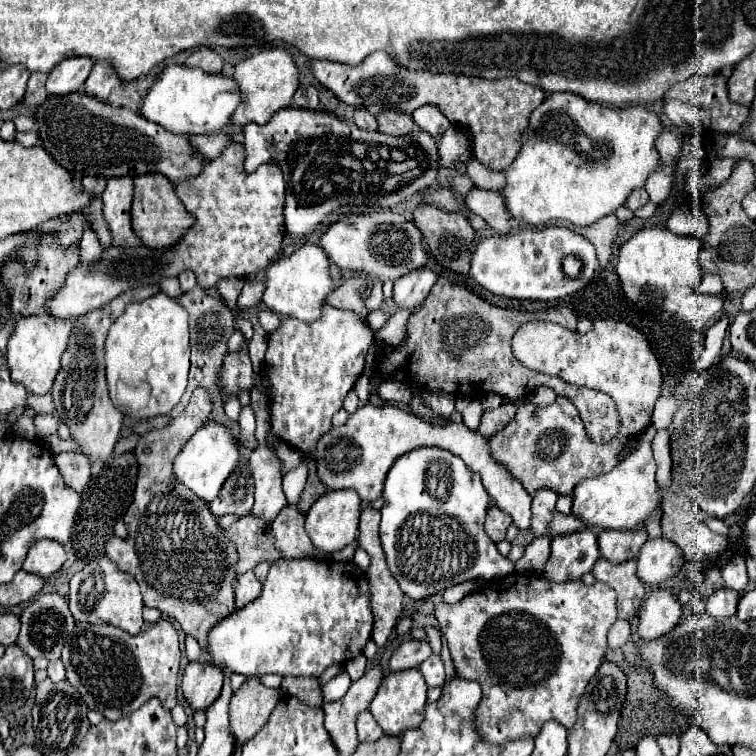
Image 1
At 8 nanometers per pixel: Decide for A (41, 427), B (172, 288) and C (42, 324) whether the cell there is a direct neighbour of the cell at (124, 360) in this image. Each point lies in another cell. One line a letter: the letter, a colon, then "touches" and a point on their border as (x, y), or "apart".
A: apart
B: touches (168, 295)
C: apart

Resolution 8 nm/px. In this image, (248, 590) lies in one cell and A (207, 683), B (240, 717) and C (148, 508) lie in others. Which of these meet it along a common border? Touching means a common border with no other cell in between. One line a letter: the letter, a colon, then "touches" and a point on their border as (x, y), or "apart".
A: apart
B: apart
C: touches (234, 592)

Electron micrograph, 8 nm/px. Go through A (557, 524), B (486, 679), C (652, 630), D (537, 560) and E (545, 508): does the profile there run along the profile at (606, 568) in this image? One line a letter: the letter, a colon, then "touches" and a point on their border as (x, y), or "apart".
A: apart
B: touches (615, 593)
C: touches (641, 604)
D: apart
E: apart

